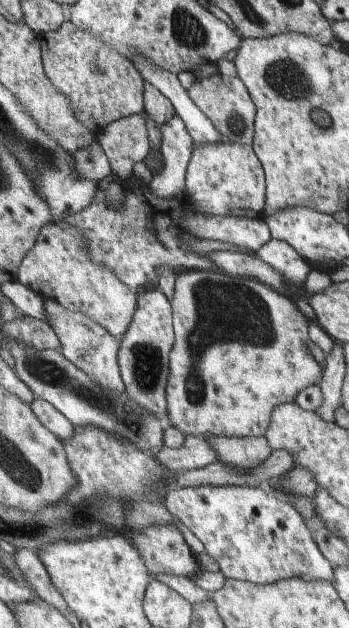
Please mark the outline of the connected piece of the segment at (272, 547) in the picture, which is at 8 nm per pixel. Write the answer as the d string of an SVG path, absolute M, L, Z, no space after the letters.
M179 486L167 490L163 505L201 541L204 552L217 563L225 579L246 581L253 585L271 585L291 577L333 583L333 568L317 549L299 513L291 504L265 492L260 486Z

